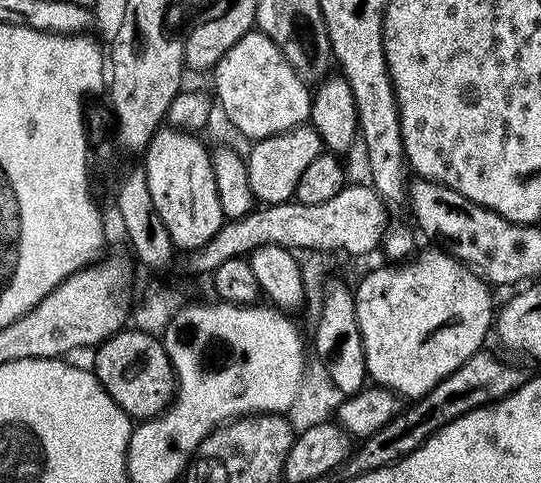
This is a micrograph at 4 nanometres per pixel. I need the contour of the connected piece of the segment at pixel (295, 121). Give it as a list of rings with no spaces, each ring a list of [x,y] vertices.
[[[266,33],[243,35],[211,70],[216,104],[225,117],[248,139],[270,137],[304,125],[309,120],[311,89],[295,75],[283,51]]]

